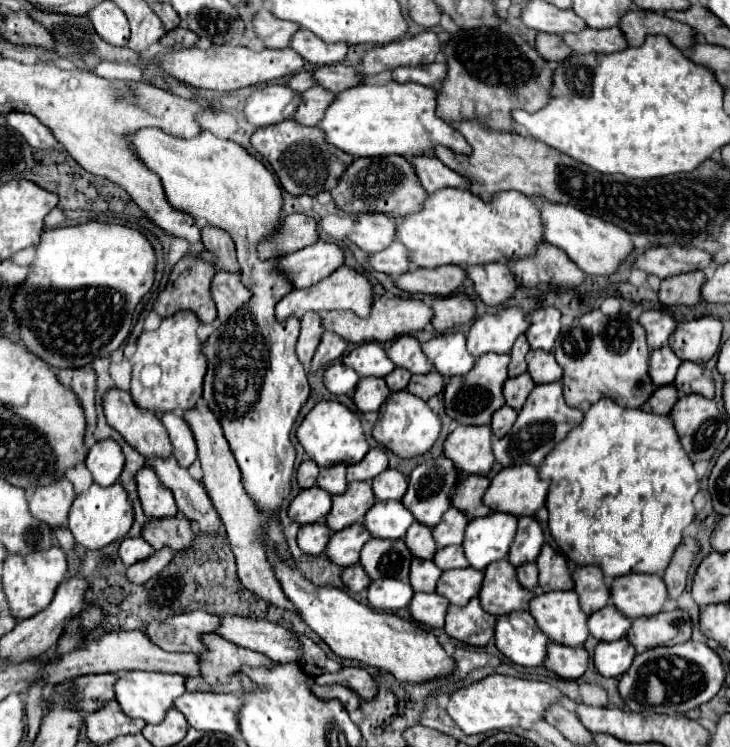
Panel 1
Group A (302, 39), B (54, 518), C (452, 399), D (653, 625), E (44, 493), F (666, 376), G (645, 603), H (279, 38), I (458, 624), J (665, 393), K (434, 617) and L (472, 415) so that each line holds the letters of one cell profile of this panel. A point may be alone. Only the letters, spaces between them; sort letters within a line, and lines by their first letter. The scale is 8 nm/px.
A
B E
C L
D
F
G
H
I
J
K

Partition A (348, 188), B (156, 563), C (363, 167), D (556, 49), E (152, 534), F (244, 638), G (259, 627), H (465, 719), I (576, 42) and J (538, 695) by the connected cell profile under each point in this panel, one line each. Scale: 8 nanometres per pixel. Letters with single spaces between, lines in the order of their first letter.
A C
B
D
E
F G
H J
I

